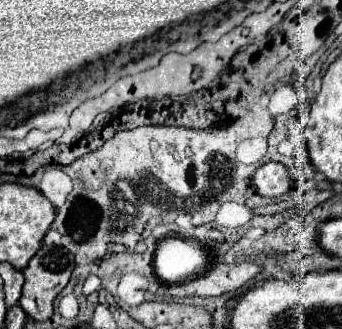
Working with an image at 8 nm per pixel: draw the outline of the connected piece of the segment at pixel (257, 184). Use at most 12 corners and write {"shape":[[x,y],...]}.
{"shape":[[266,162],[252,176],[260,196],[288,192],[292,176],[280,162]]}

